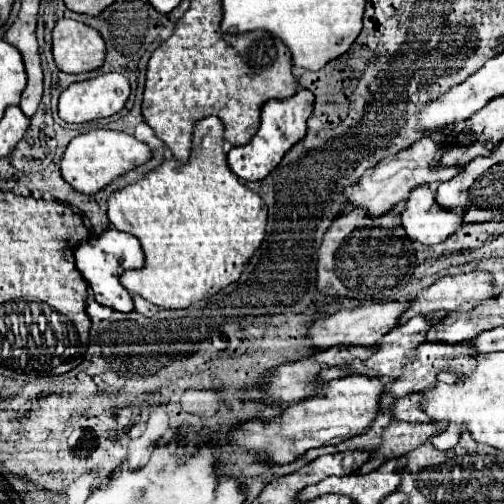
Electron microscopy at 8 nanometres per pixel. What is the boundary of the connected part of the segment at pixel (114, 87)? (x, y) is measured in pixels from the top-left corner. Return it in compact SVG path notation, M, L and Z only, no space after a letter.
M109 72L109 74L101 74L97 78L91 78L91 80L73 82L59 96L59 116L61 116L61 120L73 122L73 124L91 122L97 118L107 118L125 106L129 92L131 92L129 80L127 80L127 76L123 76L119 72Z

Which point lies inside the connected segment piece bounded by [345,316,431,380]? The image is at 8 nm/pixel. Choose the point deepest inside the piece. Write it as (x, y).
(400, 343)

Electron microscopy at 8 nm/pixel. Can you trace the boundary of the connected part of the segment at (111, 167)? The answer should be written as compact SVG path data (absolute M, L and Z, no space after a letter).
M95 128L95 130L89 130L89 132L75 136L67 144L67 150L61 158L61 174L63 174L65 182L71 184L77 192L93 194L93 192L101 190L103 186L107 186L117 176L143 164L149 158L151 158L149 146L135 140L133 136L129 136L125 132L117 132L117 130Z

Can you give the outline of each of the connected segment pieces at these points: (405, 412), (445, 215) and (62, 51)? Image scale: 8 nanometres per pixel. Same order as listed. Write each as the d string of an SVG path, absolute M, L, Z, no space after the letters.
M407 394L395 400L391 406L393 420L407 420L407 422L427 422L429 418L419 410L419 394Z
M417 186L409 192L401 224L411 242L433 246L451 236L461 226L461 218L459 210L437 208L429 186Z
M61 18L53 28L53 58L61 72L89 72L101 66L105 42L95 28L71 18Z

